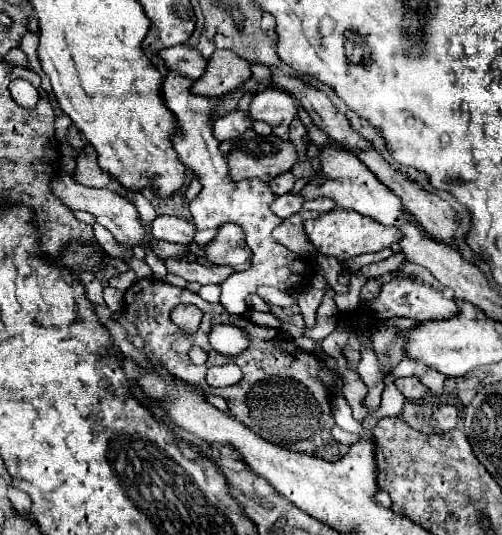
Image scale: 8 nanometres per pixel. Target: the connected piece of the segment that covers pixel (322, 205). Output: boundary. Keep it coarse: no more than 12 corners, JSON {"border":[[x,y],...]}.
{"border":[[325,196],[305,202],[303,210],[315,210],[319,214],[335,208],[335,200]]}

